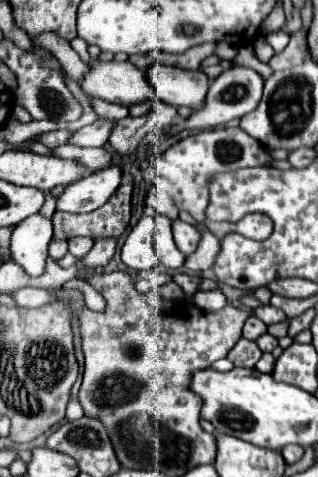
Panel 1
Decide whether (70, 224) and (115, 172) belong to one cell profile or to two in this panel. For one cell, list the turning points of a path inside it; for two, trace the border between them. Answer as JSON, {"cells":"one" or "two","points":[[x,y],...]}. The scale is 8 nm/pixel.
{"cells":"two","points":[[56,212],[73,214],[91,213],[102,207],[121,185]]}

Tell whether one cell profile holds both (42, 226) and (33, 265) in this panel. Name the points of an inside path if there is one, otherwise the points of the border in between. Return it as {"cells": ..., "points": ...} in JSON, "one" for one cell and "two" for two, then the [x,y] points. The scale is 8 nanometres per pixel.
{"cells":"one","points":[[34,246]]}

